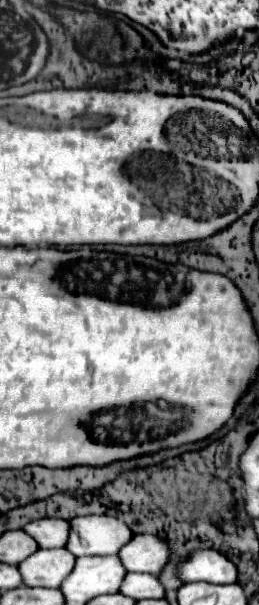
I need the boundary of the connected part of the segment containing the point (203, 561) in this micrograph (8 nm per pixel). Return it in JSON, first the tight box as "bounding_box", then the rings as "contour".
{"bounding_box":[180,549,238,583],"contour":[[[214,549],[194,551],[188,561],[180,565],[180,579],[184,583],[206,581],[206,583],[236,583],[238,569],[222,553]]]}

